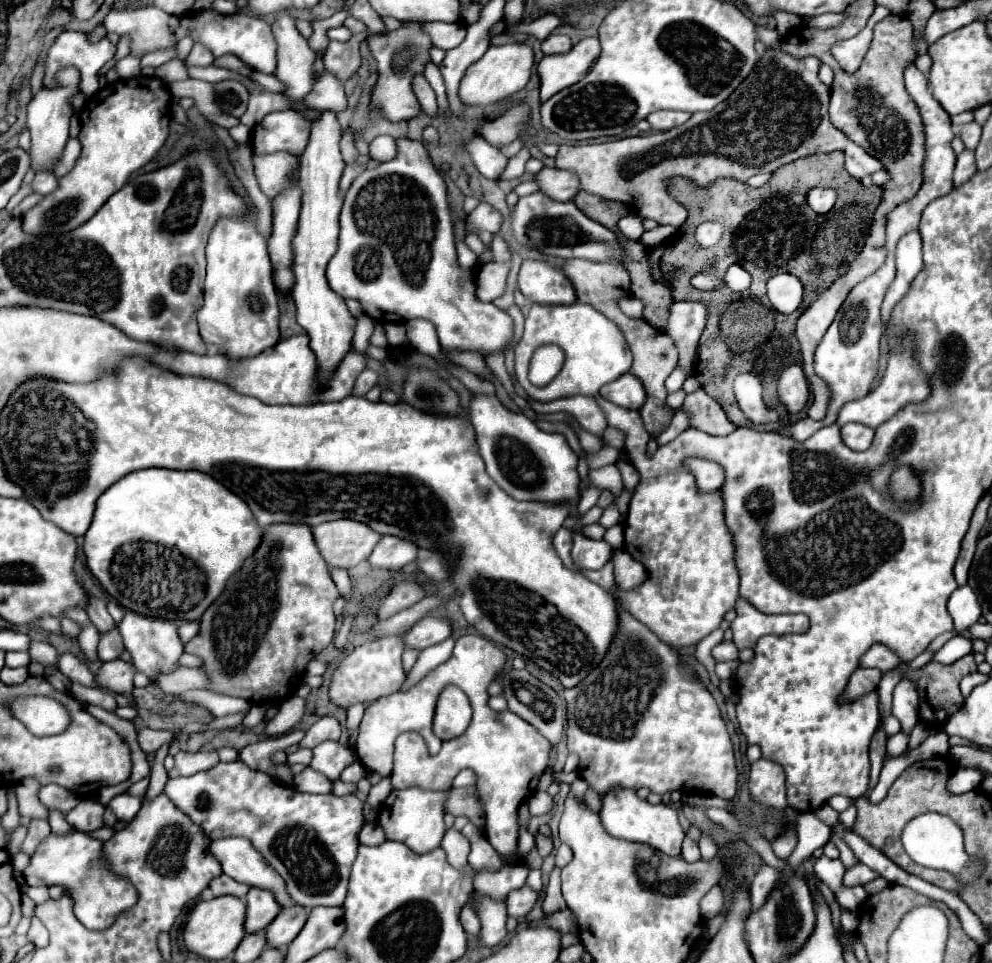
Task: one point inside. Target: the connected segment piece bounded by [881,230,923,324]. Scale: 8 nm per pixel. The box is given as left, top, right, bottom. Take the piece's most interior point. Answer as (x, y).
(909, 262)

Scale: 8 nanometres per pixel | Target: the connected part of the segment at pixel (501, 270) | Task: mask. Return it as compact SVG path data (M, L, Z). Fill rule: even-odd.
M489 262L481 272L477 274L477 298L483 302L491 302L499 298L505 292L505 278L511 268L511 262L497 264Z

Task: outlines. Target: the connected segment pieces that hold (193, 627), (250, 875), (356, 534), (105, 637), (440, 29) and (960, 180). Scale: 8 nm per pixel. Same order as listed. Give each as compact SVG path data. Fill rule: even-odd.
M180 620L177 622L181 641L186 644L199 632L199 621Z
M223 838L211 842L211 852L223 866L223 872L237 882L249 884L251 888L271 888L279 900L279 908L293 906L291 896L287 896L287 884L283 878L263 860L263 856L251 846L247 838Z
M357 520L323 522L313 528L313 536L325 562L337 568L349 568L359 564L381 540L379 532L373 532L371 528L367 528L367 524Z
M117 628L109 634L101 634L101 642L99 642L101 662L117 660L117 658L121 658L123 652L125 652L125 648L123 648L123 640L121 640L121 634L117 632Z
M425 22L421 24L423 32L431 36L431 42L441 48L441 50L451 50L459 46L465 38L465 24L455 22L455 24L445 24L445 22Z
M965 150L957 156L957 166L955 166L955 174L953 174L953 186L959 188L963 186L971 176L975 174L975 154Z

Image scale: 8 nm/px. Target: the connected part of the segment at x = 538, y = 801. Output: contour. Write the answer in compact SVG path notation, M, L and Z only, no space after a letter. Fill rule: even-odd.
M535 792L533 794L533 816L543 816L551 810L553 798L547 792Z

